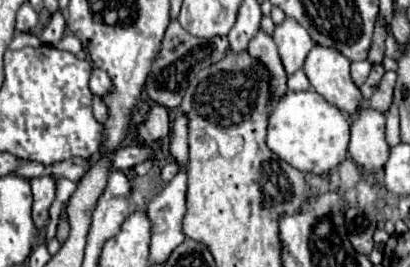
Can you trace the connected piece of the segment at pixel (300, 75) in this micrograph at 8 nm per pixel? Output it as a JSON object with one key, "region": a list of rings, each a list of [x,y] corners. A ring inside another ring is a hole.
{"region":[[[303,71],[293,73],[293,75],[289,77],[289,81],[287,81],[287,87],[289,87],[289,91],[307,91],[307,89],[311,89],[309,79],[305,77]]]}

